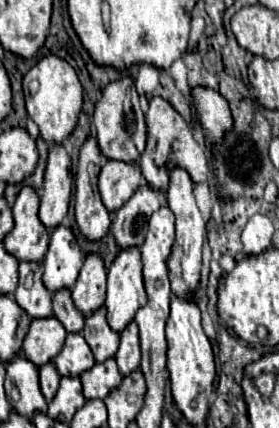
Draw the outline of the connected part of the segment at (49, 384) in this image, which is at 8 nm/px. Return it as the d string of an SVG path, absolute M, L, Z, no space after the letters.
M46 363L40 367L40 389L42 389L42 395L44 399L50 403L52 397L56 395L58 391L58 383L60 383L60 375L56 371L56 367L52 363Z

